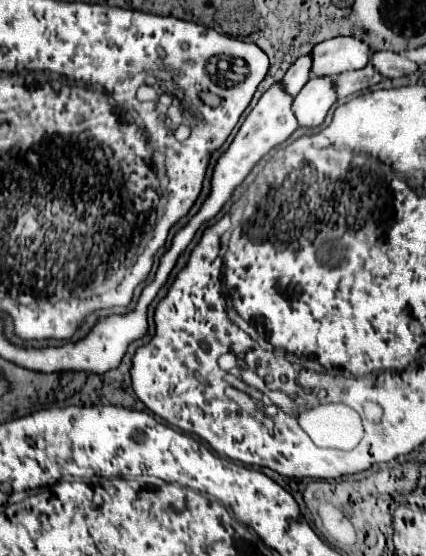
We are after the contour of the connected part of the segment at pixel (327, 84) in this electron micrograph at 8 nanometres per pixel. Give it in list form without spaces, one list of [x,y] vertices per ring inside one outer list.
[[[310,77],[294,99],[294,115],[302,127],[318,127],[328,109],[336,103],[336,83],[332,77]]]

